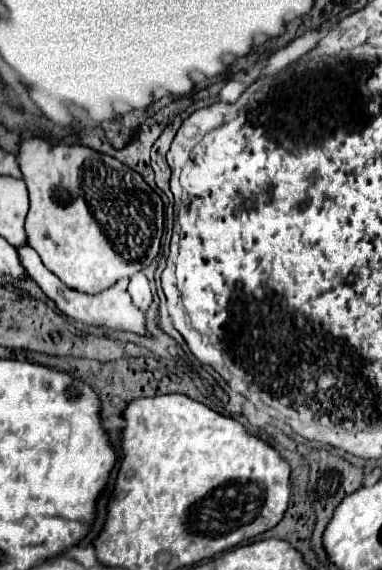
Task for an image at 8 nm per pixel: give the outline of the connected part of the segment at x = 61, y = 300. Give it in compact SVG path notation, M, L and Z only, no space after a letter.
M17 248L17 254L19 254L19 260L21 264L25 264L25 270L27 274L37 280L37 284L43 288L43 292L57 304L57 308L61 312L65 312L67 316L91 326L91 324L97 324L97 326L107 326L109 330L129 330L133 334L147 334L145 332L145 324L143 324L143 312L139 308L135 308L135 304L131 302L131 296L127 292L127 280L117 280L111 288L99 292L99 294L85 294L85 292L77 292L69 286L65 286L51 270L47 270L41 262L41 258L29 248Z

